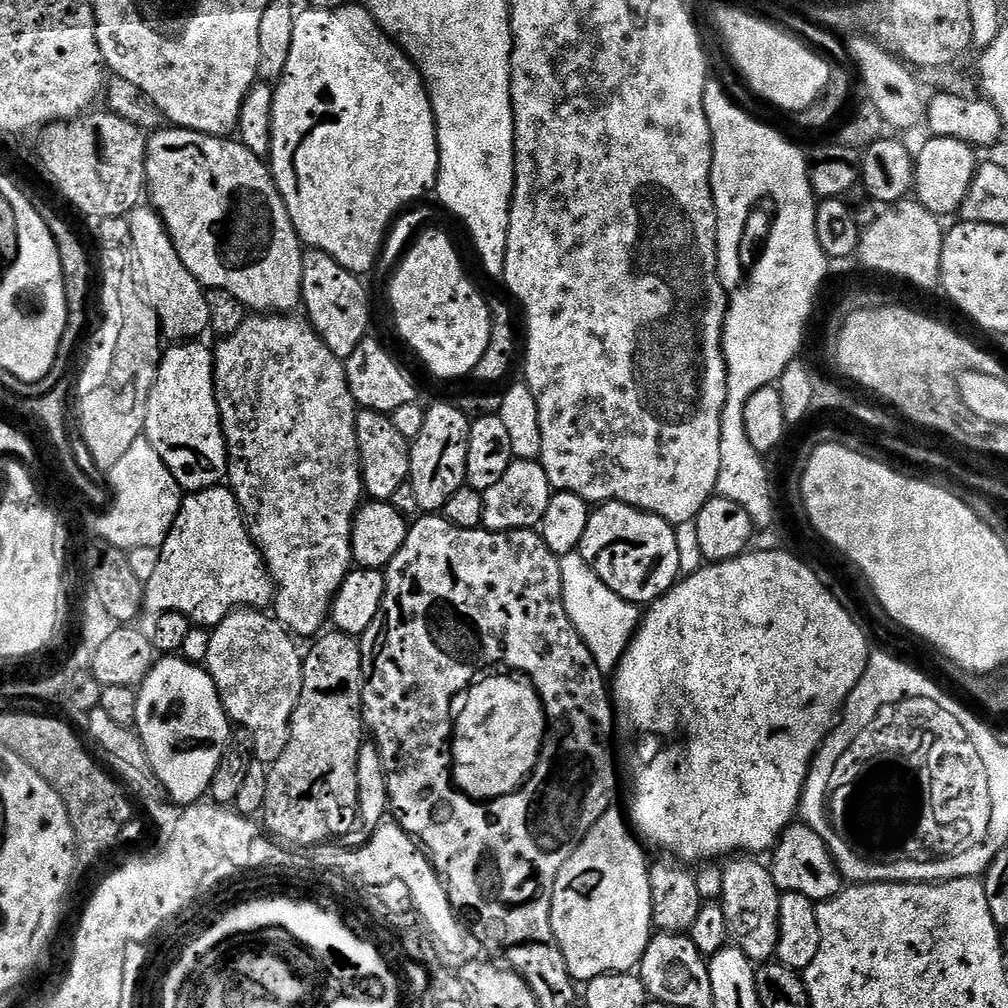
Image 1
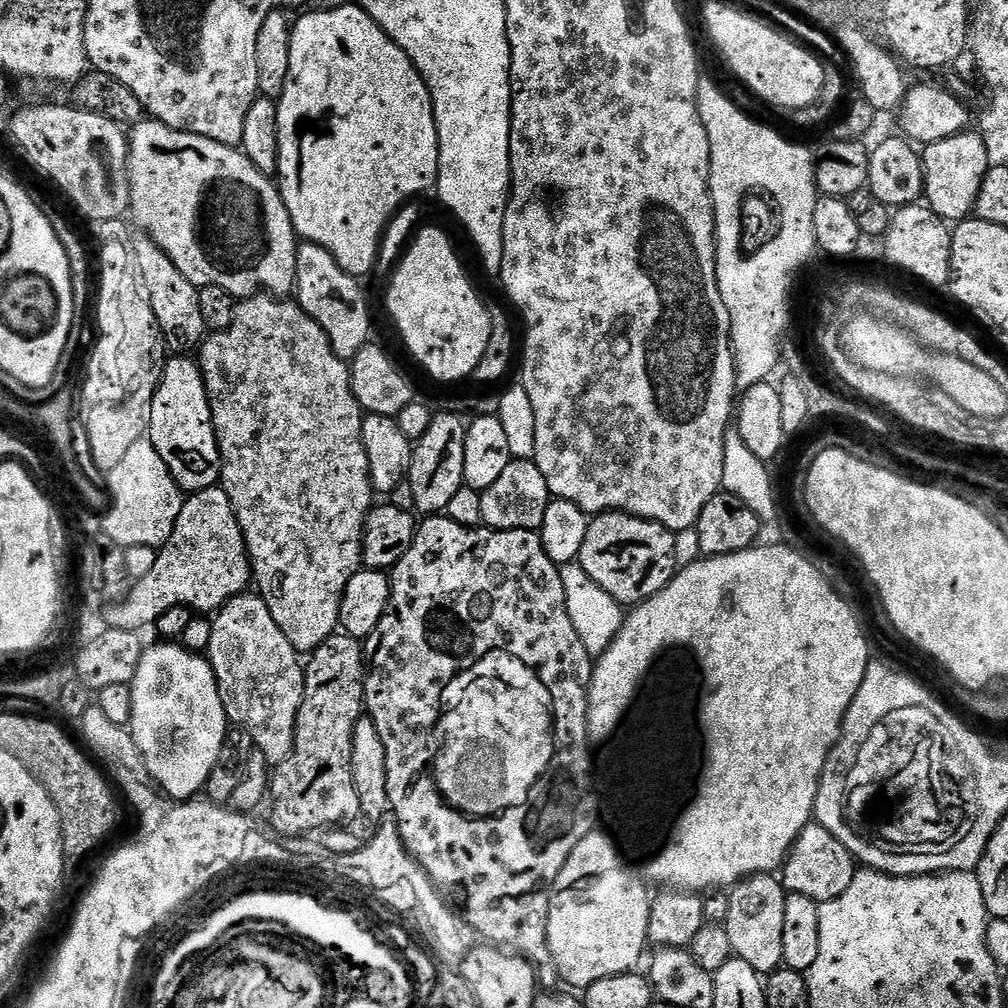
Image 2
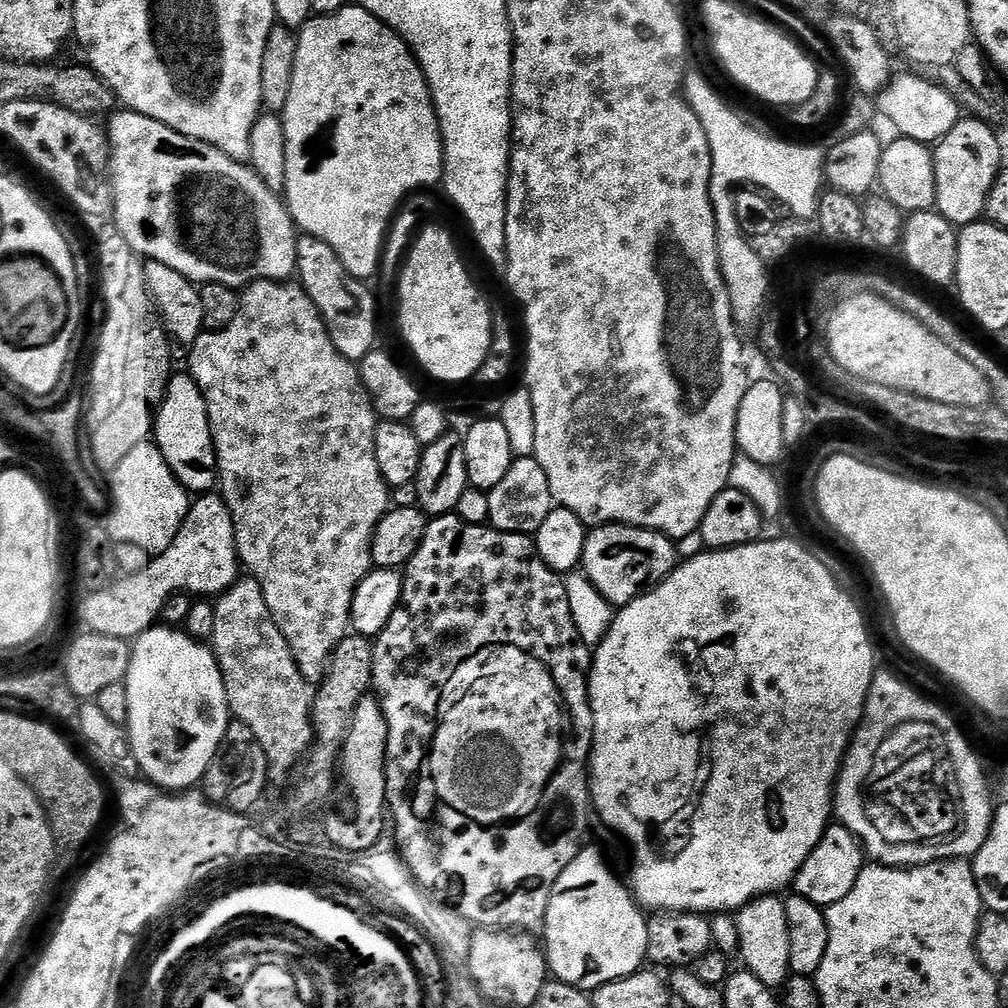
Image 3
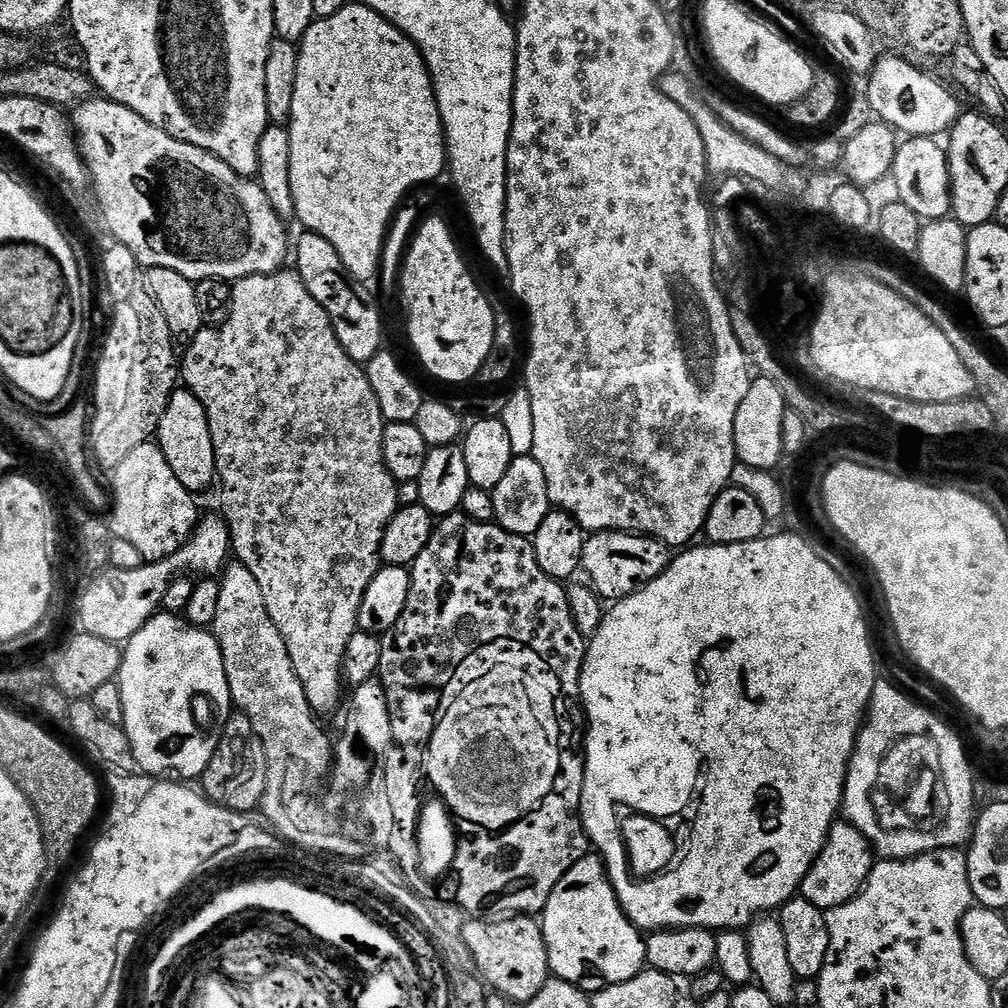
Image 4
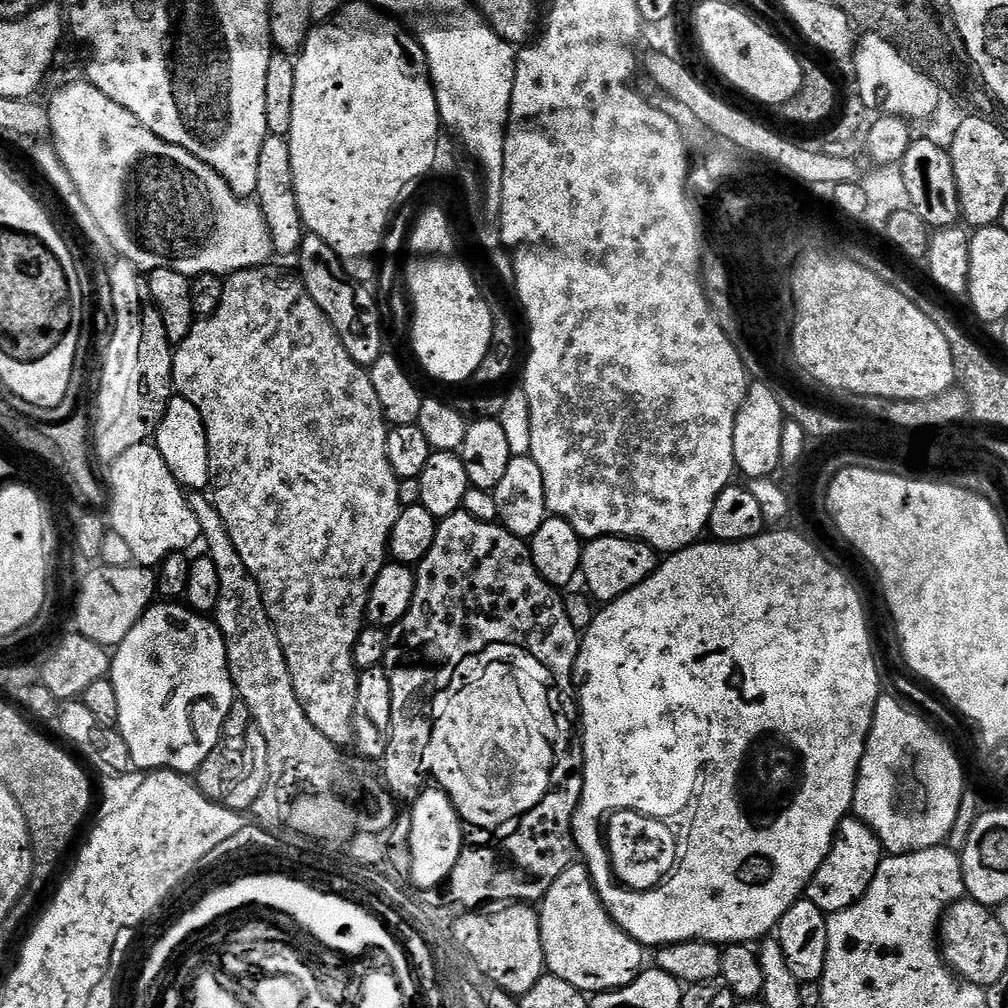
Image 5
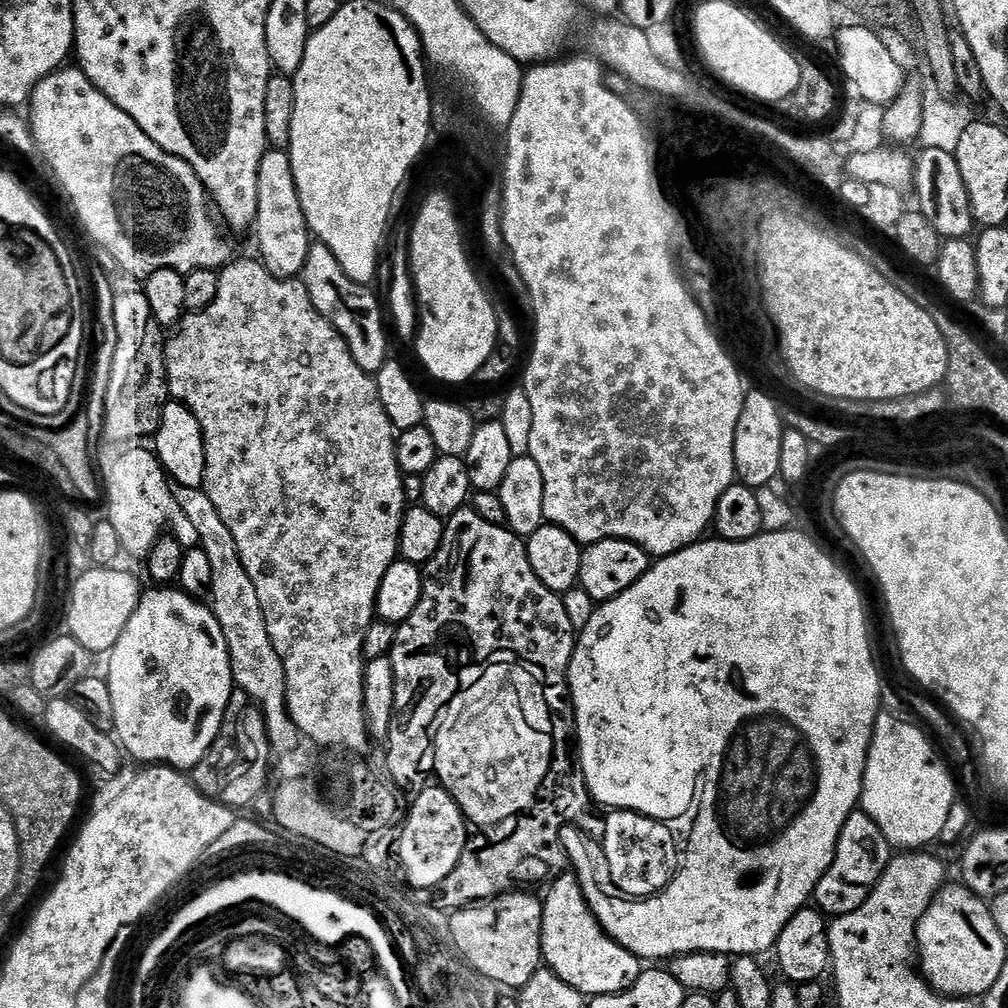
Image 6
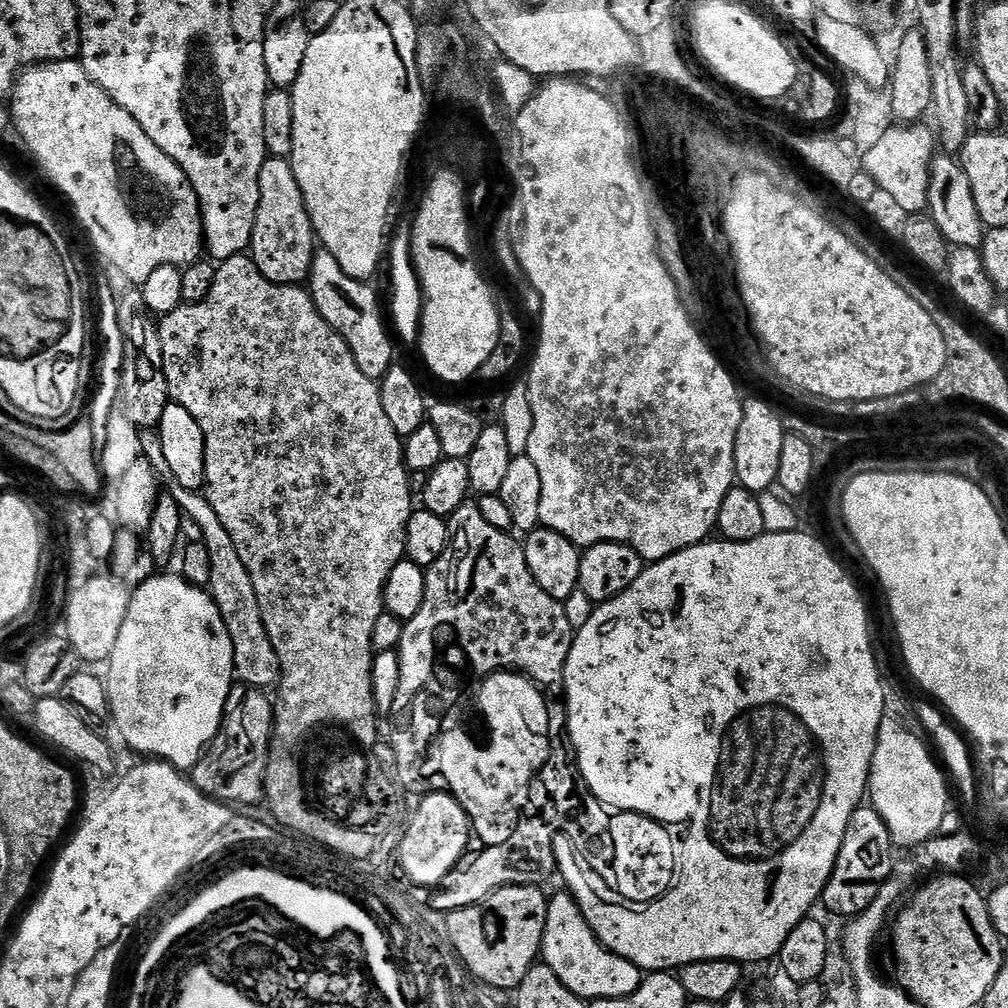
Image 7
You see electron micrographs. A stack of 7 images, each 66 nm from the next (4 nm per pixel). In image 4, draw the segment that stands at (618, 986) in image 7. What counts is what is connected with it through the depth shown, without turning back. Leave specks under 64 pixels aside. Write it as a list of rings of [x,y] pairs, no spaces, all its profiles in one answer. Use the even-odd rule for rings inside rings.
[[[599,855],[583,856],[562,874],[544,907],[542,927],[549,973],[583,992],[598,993],[612,984],[630,982],[645,971],[645,937],[626,918]]]

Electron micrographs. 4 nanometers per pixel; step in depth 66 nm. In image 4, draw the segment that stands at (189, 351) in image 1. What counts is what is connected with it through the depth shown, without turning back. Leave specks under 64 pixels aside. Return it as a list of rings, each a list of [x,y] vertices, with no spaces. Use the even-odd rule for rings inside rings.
[[[187,390],[173,392],[166,406],[166,414],[162,414],[158,445],[170,464],[170,469],[174,470],[178,481],[185,486],[186,490],[199,494],[199,492],[206,491],[211,484],[213,487],[216,480],[214,442],[210,438],[208,415],[195,394]]]

